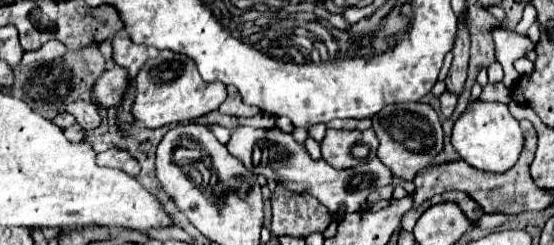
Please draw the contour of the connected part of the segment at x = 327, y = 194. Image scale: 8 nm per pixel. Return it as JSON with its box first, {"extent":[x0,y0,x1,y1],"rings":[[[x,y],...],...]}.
{"extent":[228,127,394,215],"rings":[[[238,127],[232,133],[228,151],[236,159],[240,159],[248,171],[280,181],[284,187],[296,193],[308,193],[316,197],[322,205],[328,207],[332,215],[362,211],[366,207],[366,197],[378,187],[382,187],[384,183],[392,183],[394,179],[392,171],[378,157],[354,169],[344,169],[344,171],[332,169],[324,159],[312,161],[308,151],[302,145],[298,145],[292,135],[282,133],[280,129],[264,131],[264,129],[254,129],[254,127]]]}

